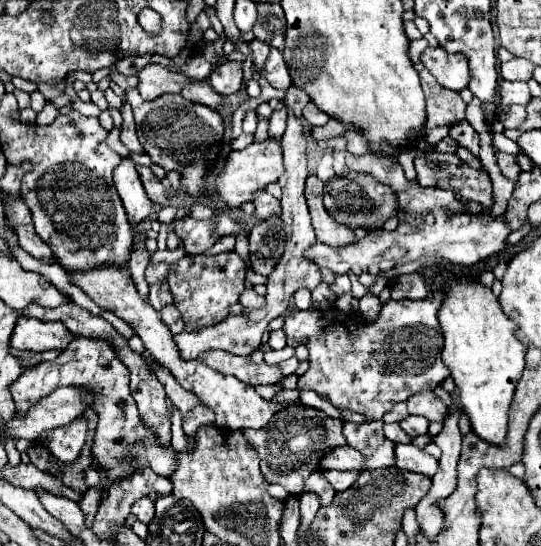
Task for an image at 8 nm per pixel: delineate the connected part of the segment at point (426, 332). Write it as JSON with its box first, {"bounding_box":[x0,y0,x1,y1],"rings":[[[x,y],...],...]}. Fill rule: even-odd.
{"bounding_box":[284,299,450,419],"rings":[[[390,299],[382,305],[382,311],[376,321],[366,321],[358,315],[346,315],[336,307],[322,311],[312,305],[306,311],[290,311],[284,323],[288,345],[306,345],[310,351],[310,369],[298,379],[298,389],[312,389],[320,397],[328,399],[334,407],[364,413],[368,419],[382,419],[382,415],[390,411],[394,403],[408,401],[416,393],[434,391],[450,375],[448,367],[442,361],[438,361],[444,343],[440,323],[436,319],[436,311],[440,309],[440,305],[440,299]]]}

